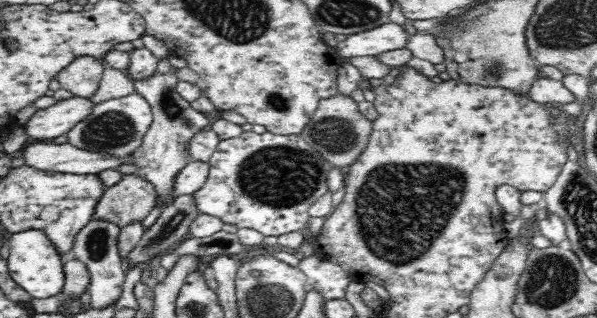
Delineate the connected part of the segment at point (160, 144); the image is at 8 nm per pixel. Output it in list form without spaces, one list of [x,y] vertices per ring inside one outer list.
[[[172,69],[166,74],[156,72],[143,81],[133,81],[136,90],[150,104],[153,113],[152,125],[148,134],[144,136],[142,146],[132,154],[133,164],[138,168],[135,175],[154,185],[156,205],[160,205],[163,209],[173,203],[174,182],[176,182],[180,172],[194,161],[191,152],[189,152],[192,138],[200,134],[211,120],[222,116],[220,112],[196,112],[191,107],[191,103],[178,94],[176,90],[178,80],[179,78]]]

